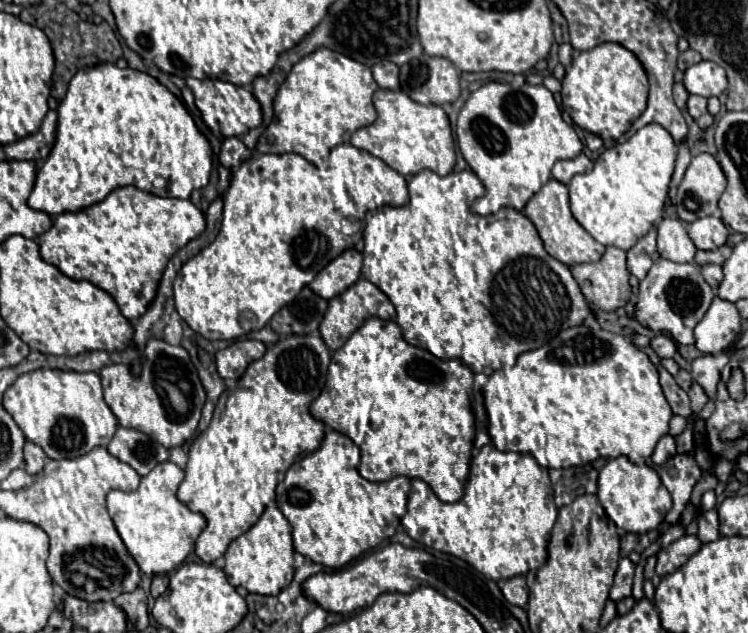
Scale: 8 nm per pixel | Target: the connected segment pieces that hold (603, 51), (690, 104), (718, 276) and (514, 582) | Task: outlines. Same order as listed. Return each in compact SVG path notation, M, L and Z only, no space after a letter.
M605 42L581 52L567 68L563 78L561 104L579 128L589 130L603 140L617 140L631 128L633 120L643 114L647 106L647 94L647 74L637 56L621 44Z
M691 94L691 96L689 96L689 100L687 100L687 110L689 110L689 114L697 120L697 118L707 110L707 100L705 100L705 98L701 98L701 96Z
M707 264L707 266L703 266L703 268L701 268L701 272L703 272L703 278L707 280L707 284L709 284L713 290L717 290L717 286L719 286L719 284L721 284L721 280L723 280L721 266Z
M515 576L503 582L503 594L507 598L507 602L511 602L513 606L525 606L527 604L527 584L523 576Z

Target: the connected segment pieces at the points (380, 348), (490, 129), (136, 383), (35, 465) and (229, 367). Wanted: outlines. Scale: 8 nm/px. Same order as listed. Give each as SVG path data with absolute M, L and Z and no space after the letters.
M369 318L333 354L327 388L329 398L317 398L311 404L311 414L333 430L349 436L361 448L359 474L365 480L385 482L395 476L419 478L427 482L443 502L463 498L475 438L475 418L471 408L473 372L461 360L435 358L431 352L407 344L395 322Z
M487 82L475 90L459 112L455 137L463 158L487 190L471 204L471 210L481 216L503 206L523 210L527 200L551 178L553 164L561 158L577 158L583 150L575 128L563 120L553 94L545 86L527 82L519 88L519 116L517 92L509 84Z
M151 338L143 356L145 364L139 378L135 378L125 364L109 364L99 372L105 402L115 414L119 426L135 428L165 448L181 446L197 430L201 408L205 404L205 390L197 370L183 346L171 346L165 340Z
M27 442L27 444L25 444L25 470L27 470L29 474L39 474L39 472L43 470L45 462L47 462L45 452L43 452L37 444Z
M237 340L231 346L219 350L215 354L217 372L225 380L237 380L245 372L249 362L261 358L265 354L265 344L259 340Z

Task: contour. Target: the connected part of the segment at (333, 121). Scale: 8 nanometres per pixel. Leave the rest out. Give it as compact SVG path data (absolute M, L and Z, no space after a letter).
M317 48L293 66L285 82L279 86L273 100L273 120L263 132L263 136L273 134L275 144L269 146L259 138L257 152L297 152L319 170L325 170L329 166L331 148L349 142L357 128L375 122L377 114L371 102L375 90L377 84L367 66L329 48Z

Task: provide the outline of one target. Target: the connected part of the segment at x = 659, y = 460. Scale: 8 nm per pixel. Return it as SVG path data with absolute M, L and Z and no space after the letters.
M667 434L667 436L663 436L663 438L657 442L657 448L655 448L651 460L653 460L655 464L663 464L663 462L667 462L671 456L675 456L675 454L677 454L677 450L675 450L675 438Z

